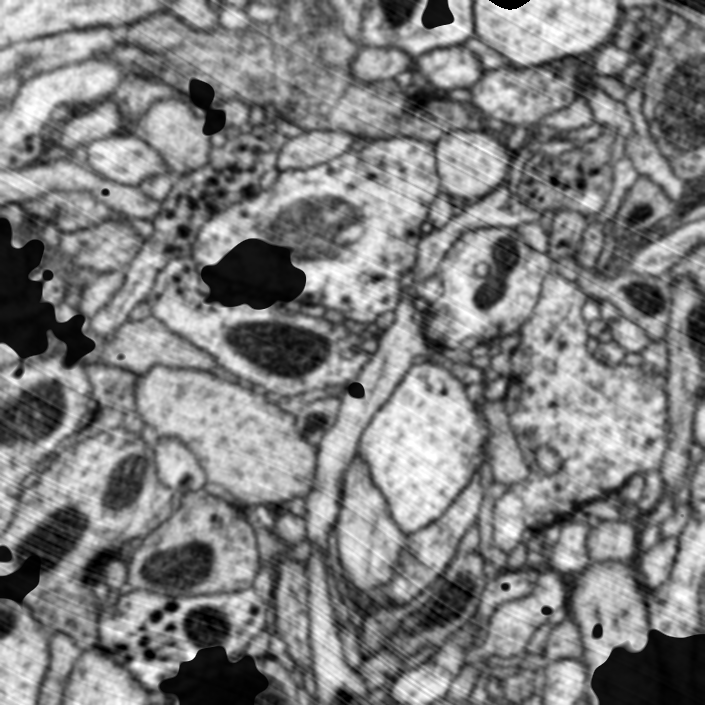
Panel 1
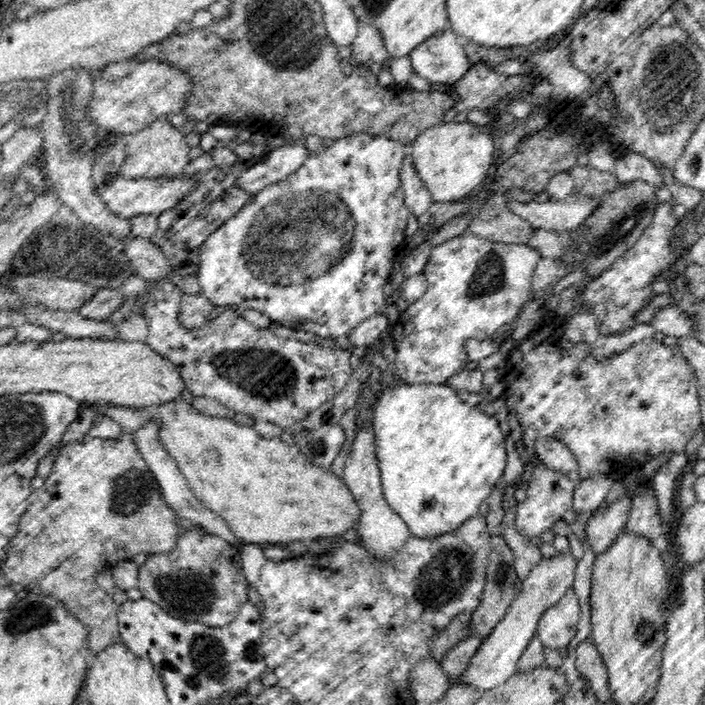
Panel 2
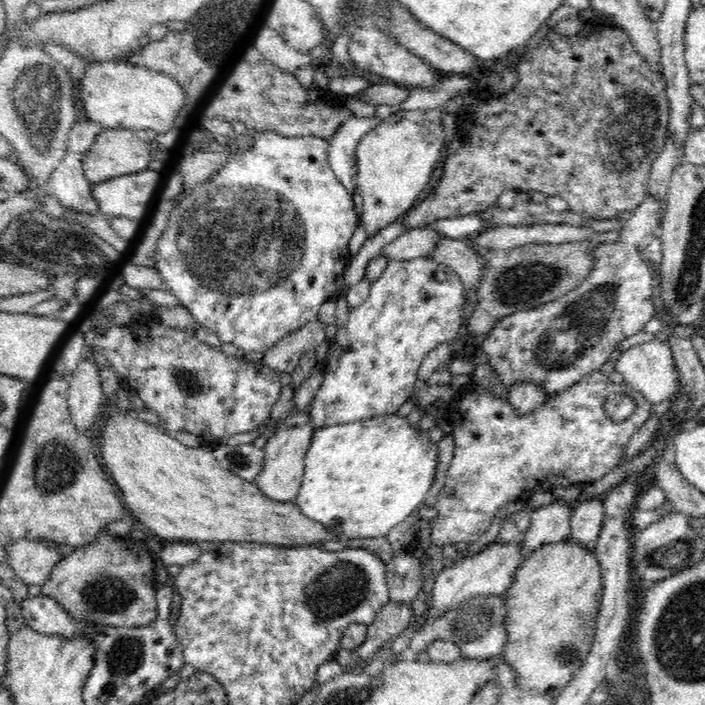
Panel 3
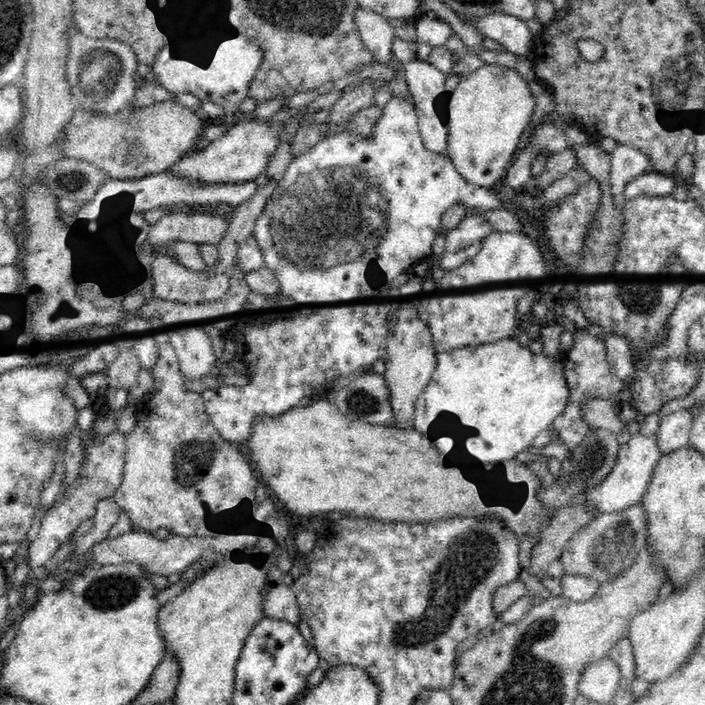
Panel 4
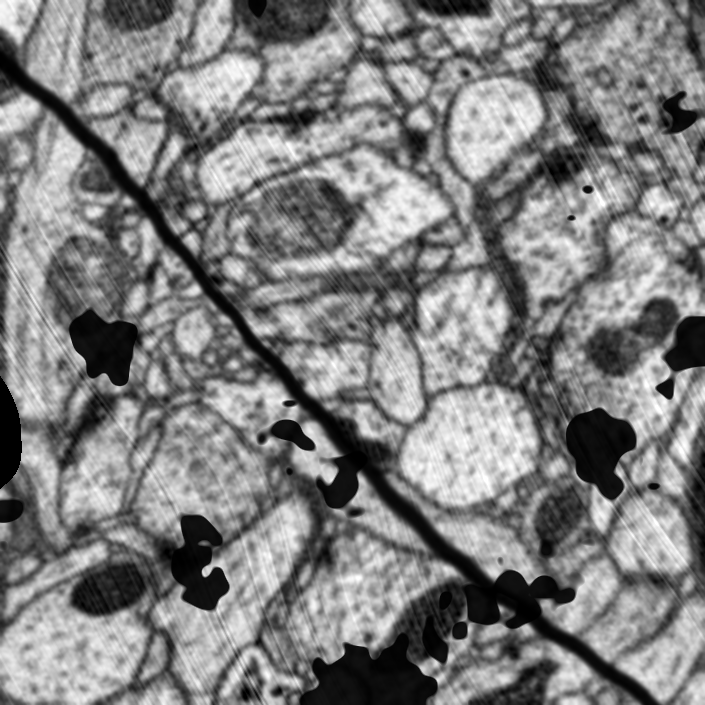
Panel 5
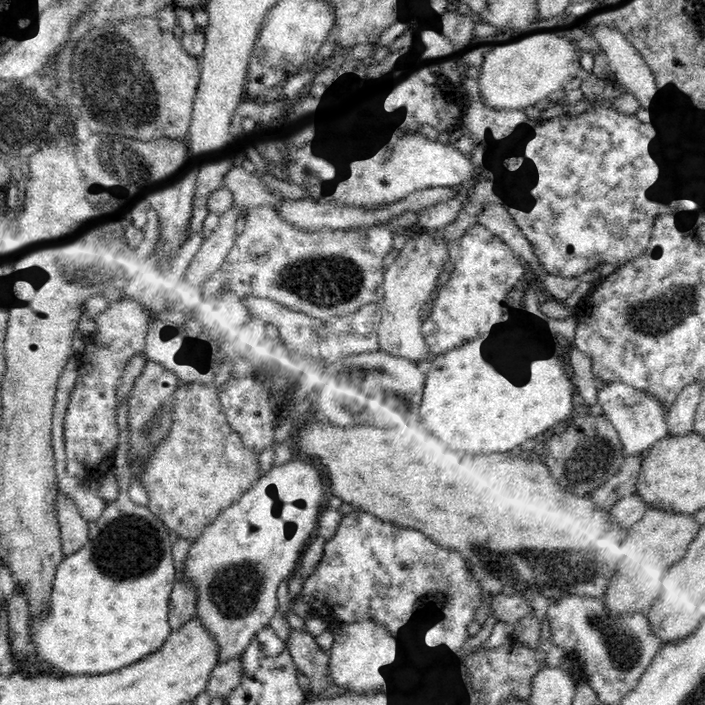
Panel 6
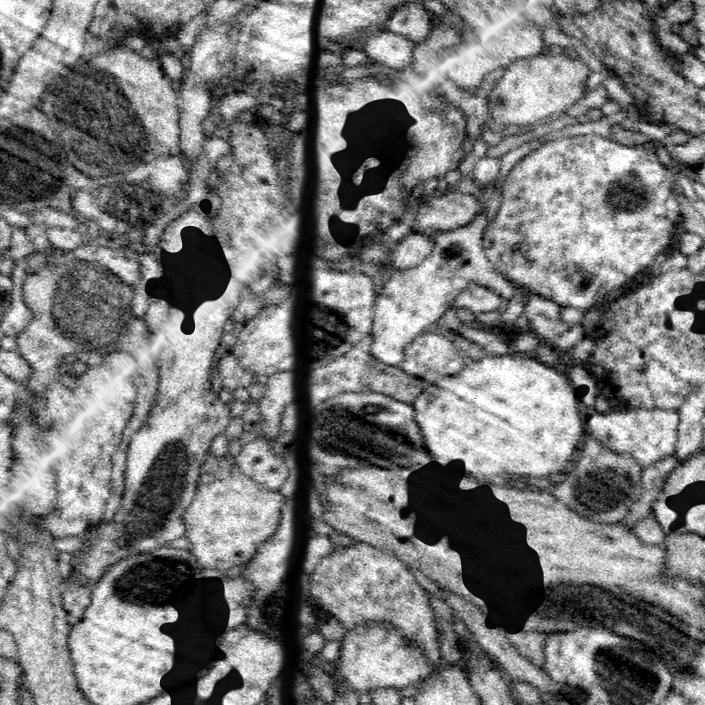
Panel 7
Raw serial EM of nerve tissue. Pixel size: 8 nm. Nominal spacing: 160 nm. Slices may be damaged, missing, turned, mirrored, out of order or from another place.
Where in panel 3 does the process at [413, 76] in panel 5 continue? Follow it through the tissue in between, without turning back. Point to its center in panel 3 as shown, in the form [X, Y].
[342, 149]

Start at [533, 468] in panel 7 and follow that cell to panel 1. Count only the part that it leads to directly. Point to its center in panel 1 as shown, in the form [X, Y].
[425, 447]

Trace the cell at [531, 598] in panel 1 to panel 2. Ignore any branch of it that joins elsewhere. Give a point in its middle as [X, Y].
[558, 625]

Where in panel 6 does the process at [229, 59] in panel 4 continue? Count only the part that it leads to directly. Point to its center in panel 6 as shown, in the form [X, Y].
[297, 28]

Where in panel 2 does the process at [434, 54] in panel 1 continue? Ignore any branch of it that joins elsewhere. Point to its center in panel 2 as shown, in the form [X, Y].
[440, 58]

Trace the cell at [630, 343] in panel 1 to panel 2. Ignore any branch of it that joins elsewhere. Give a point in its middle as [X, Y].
[671, 321]

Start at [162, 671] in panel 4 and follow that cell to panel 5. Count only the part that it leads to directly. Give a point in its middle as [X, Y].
[156, 662]

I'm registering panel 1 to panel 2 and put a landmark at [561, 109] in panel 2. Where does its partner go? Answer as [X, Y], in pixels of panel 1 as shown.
[585, 123]

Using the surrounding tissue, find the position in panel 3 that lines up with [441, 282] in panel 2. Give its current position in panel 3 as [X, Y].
[375, 300]

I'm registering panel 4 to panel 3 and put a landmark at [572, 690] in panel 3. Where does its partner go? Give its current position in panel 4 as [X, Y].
[694, 615]

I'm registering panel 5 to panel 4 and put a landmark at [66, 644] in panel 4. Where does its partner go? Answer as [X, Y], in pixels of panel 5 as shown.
[31, 646]

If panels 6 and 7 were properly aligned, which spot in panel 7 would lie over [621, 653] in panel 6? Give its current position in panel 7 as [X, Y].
[621, 683]

